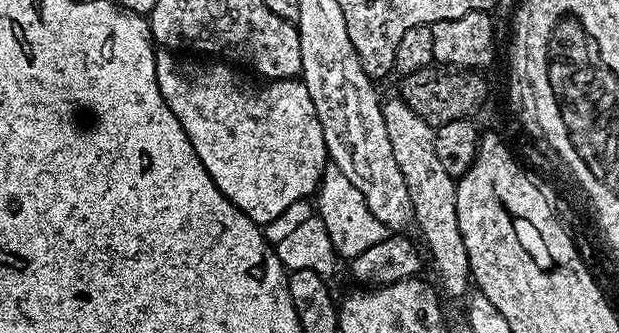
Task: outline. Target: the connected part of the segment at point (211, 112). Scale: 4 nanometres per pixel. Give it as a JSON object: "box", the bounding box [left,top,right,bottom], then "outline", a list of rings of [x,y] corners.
{"box":[155,49,329,225],"outline":[[[159,49],[155,53],[155,72],[157,73],[157,85],[161,89],[161,97],[165,97],[165,105],[169,105],[169,109],[173,109],[173,117],[177,117],[177,121],[181,121],[181,129],[185,129],[185,133],[189,137],[189,141],[193,145],[193,149],[197,153],[197,157],[201,161],[201,165],[205,165],[205,169],[209,173],[209,177],[217,185],[217,189],[221,189],[221,193],[234,205],[237,209],[241,209],[241,213],[245,213],[245,217],[249,217],[255,223],[266,225],[274,219],[279,219],[294,203],[299,203],[302,199],[307,199],[316,194],[319,189],[319,182],[323,176],[324,167],[328,166],[329,156],[327,146],[325,145],[325,133],[321,129],[321,121],[317,117],[317,109],[313,109],[313,97],[309,97],[309,89],[298,78],[293,79],[273,79],[270,81],[255,81],[259,83],[250,83],[246,79],[246,74],[238,75],[234,66],[228,65],[223,61],[199,61],[203,63],[194,63],[194,58],[180,57],[176,52],[170,49]]]}

